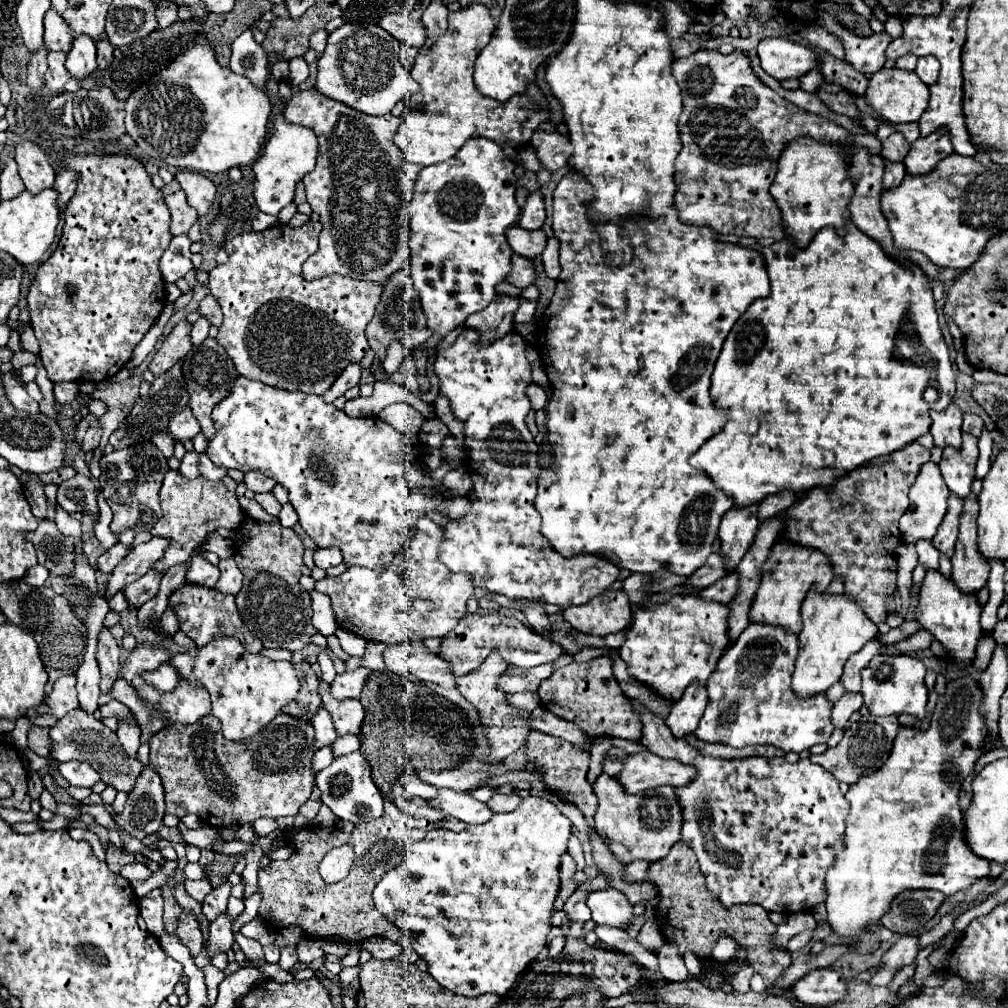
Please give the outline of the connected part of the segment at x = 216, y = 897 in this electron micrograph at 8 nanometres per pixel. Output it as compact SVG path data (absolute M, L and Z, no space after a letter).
M226 881L226 883L222 883L220 887L212 889L212 893L206 895L206 899L204 899L204 903L202 903L202 909L204 909L204 915L206 915L210 921L214 921L220 913L226 911L228 897L230 897L230 889L232 889L232 885L230 885L230 881Z

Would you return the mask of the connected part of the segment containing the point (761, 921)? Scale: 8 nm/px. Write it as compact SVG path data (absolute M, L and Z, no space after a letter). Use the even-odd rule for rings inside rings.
M678 841L664 859L658 859L650 865L648 881L652 881L660 891L656 917L662 927L662 933L668 941L680 947L680 955L692 951L702 959L704 971L716 971L716 963L704 963L704 957L708 957L706 949L712 949L714 941L720 935L730 935L740 943L740 947L746 947L750 951L748 963L764 977L766 987L772 991L776 989L776 979L784 975L784 971L792 965L792 959L788 951L772 951L770 935L776 931L776 927L770 923L768 911L764 911L764 907L756 907L754 903L740 907L724 907L718 899L712 899L712 893L708 891L704 875L696 863L696 853L684 841Z

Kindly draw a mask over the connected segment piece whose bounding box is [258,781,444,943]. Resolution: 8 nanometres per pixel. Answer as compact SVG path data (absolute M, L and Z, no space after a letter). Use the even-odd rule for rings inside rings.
M398 781L390 795L384 799L384 815L372 823L360 823L352 833L342 833L338 827L306 827L294 835L294 855L288 861L274 861L268 869L262 869L258 875L258 887L262 889L260 919L274 927L300 925L308 937L338 937L350 943L360 943L368 937L380 935L390 941L400 941L400 929L394 923L388 923L372 903L372 891L382 875L400 863L404 851L436 829L444 819L442 811L428 807L428 801L422 797L408 795L402 783ZM338 845L354 845L354 865L350 875L340 883L324 883L318 873L318 865L328 851Z

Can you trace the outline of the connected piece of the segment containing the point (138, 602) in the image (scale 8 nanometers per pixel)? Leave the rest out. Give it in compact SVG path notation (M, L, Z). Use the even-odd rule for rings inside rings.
M148 571L146 575L142 575L136 583L130 583L128 587L124 587L124 597L128 599L130 607L140 609L148 599L152 599L160 587L160 579L164 573L158 571Z

